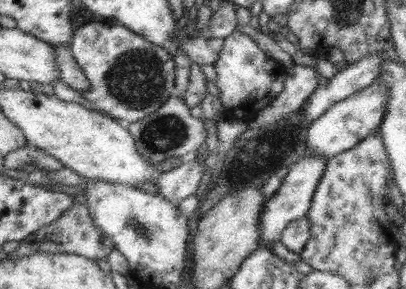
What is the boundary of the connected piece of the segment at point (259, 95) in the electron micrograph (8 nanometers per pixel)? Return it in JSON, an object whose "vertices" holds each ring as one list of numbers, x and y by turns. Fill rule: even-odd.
{"vertices":[[237,31,222,40,222,49,213,63,215,86,219,90,217,99,222,104,225,118,246,121,254,117,265,105,274,101,281,92,286,68,277,60,268,57,247,35]]}

